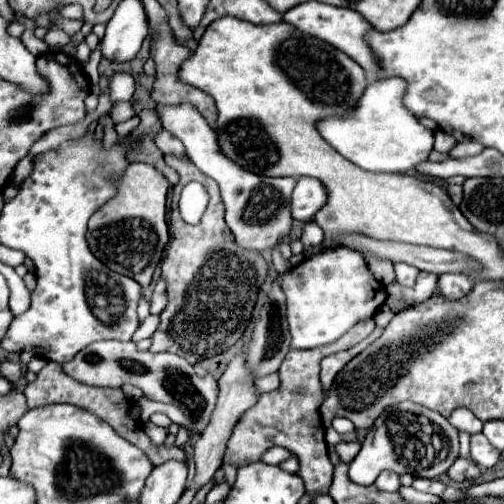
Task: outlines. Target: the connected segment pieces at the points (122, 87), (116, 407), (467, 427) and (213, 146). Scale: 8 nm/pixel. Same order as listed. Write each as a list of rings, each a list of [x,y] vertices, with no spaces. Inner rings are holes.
[[[117,73],[111,79],[119,79],[119,81],[111,81],[111,103],[119,103],[119,101],[129,101],[133,97],[135,91],[135,81],[129,73]]]
[[[49,361],[49,363],[37,373],[37,379],[25,387],[25,397],[27,397],[27,403],[29,403],[31,409],[33,409],[33,407],[51,405],[51,403],[69,403],[69,405],[87,409],[89,413],[93,413],[93,415],[97,415],[99,419],[103,419],[105,423],[109,423],[109,425],[115,429],[115,433],[119,433],[123,439],[127,439],[129,443],[141,447],[155,465],[161,465],[161,463],[165,463],[165,461],[169,461],[169,459],[187,461],[187,455],[185,455],[183,449],[179,449],[179,447],[171,447],[171,449],[169,449],[169,447],[165,447],[165,445],[153,445],[153,443],[151,443],[151,439],[149,439],[149,437],[145,435],[145,431],[141,429],[141,423],[129,415],[131,403],[129,403],[129,399],[123,395],[121,389],[91,387],[91,385],[85,385],[85,383],[79,383],[79,381],[71,379],[69,375],[65,375],[59,363]]]
[[[455,409],[449,421],[453,427],[457,427],[459,431],[467,431],[469,435],[475,435],[483,429],[483,421],[479,421],[469,409]]]
[[[175,105],[175,107],[157,107],[157,113],[161,117],[161,123],[169,133],[181,139],[181,143],[187,149],[189,159],[211,179],[219,183],[221,197],[225,203],[225,221],[231,229],[235,243],[249,251],[267,251],[281,243],[285,235],[289,235],[293,217],[291,207],[287,209],[287,203],[291,201],[291,193],[297,185],[297,179],[293,177],[265,177],[255,175],[237,163],[233,163],[227,155],[221,153],[221,147],[217,143],[215,131],[209,127],[209,123],[197,115],[197,109],[191,105]]]

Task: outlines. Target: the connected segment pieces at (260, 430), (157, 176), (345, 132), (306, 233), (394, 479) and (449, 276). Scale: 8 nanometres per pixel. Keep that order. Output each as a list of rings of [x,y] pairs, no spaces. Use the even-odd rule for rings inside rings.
[[[369,317],[369,319],[359,321],[341,339],[337,339],[329,345],[321,345],[321,347],[305,349],[305,351],[291,349],[279,367],[281,387],[271,393],[263,393],[259,397],[257,405],[253,405],[253,409],[249,409],[239,419],[229,443],[227,443],[223,461],[231,463],[235,467],[241,467],[241,465],[249,465],[251,459],[261,459],[261,455],[271,447],[285,447],[301,463],[299,475],[305,481],[307,493],[317,493],[317,495],[327,493],[331,479],[333,479],[333,463],[327,453],[325,427],[323,427],[321,413],[319,413],[319,407],[323,403],[323,387],[319,381],[319,363],[323,357],[327,357],[331,353],[357,345],[373,329],[375,329],[375,321],[373,321],[373,317]]]
[[[131,163],[117,183],[117,197],[105,203],[89,221],[87,243],[91,253],[111,271],[135,279],[143,289],[149,287],[169,241],[167,225],[169,181],[149,163]]]
[[[389,77],[369,83],[361,105],[353,109],[349,117],[327,117],[317,123],[321,137],[337,149],[345,159],[353,161],[365,171],[373,173],[407,173],[419,163],[427,161],[433,149],[433,131],[423,127],[419,119],[403,105],[405,81],[401,77]]]
[[[315,221],[307,223],[303,229],[303,235],[301,235],[301,243],[305,247],[305,253],[311,251],[313,247],[319,247],[321,241],[323,241],[323,231],[319,229],[319,225]]]
[[[383,471],[383,473],[377,477],[375,485],[377,485],[379,489],[383,489],[383,491],[397,491],[397,489],[401,487],[399,475],[393,473],[393,471]]]
[[[445,273],[445,275],[439,275],[437,287],[439,287],[441,297],[455,301],[455,299],[465,297],[471,291],[473,279],[469,279],[467,275],[461,275],[461,273]]]

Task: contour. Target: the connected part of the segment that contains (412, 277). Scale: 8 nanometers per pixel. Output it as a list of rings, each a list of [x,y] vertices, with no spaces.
[[[395,263],[395,273],[397,273],[397,283],[405,285],[405,287],[413,287],[417,281],[417,275],[421,273],[417,267],[413,265],[405,265],[405,263]]]

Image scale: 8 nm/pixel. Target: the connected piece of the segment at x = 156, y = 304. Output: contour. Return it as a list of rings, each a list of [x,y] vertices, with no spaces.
[[[159,279],[155,291],[153,291],[153,297],[151,297],[151,313],[153,315],[161,315],[161,311],[165,309],[167,305],[167,295],[165,295],[165,281]]]

